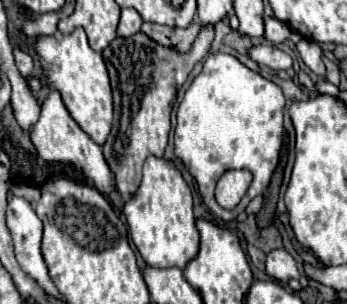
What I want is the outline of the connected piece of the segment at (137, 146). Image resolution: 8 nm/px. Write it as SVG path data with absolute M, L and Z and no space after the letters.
M213 28L201 30L193 48L185 54L179 54L173 48L165 48L155 40L149 40L143 32L137 32L129 38L117 36L105 50L105 62L115 70L115 78L111 78L113 102L115 102L115 118L113 130L103 144L103 154L107 164L111 166L117 190L123 200L129 200L141 182L141 168L147 156L163 156L167 146L167 136L171 130L171 108L177 96L177 88L185 82L187 74L193 66L203 60L213 42Z

